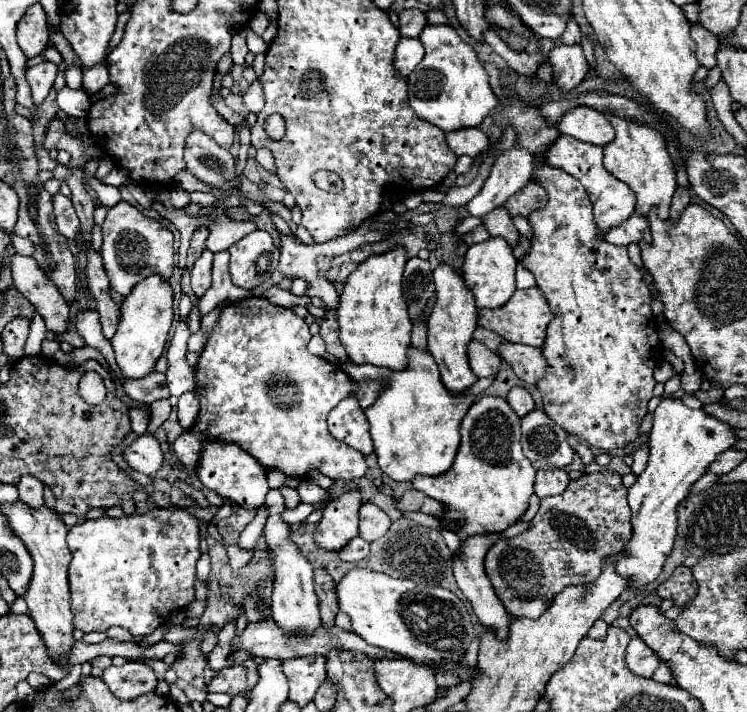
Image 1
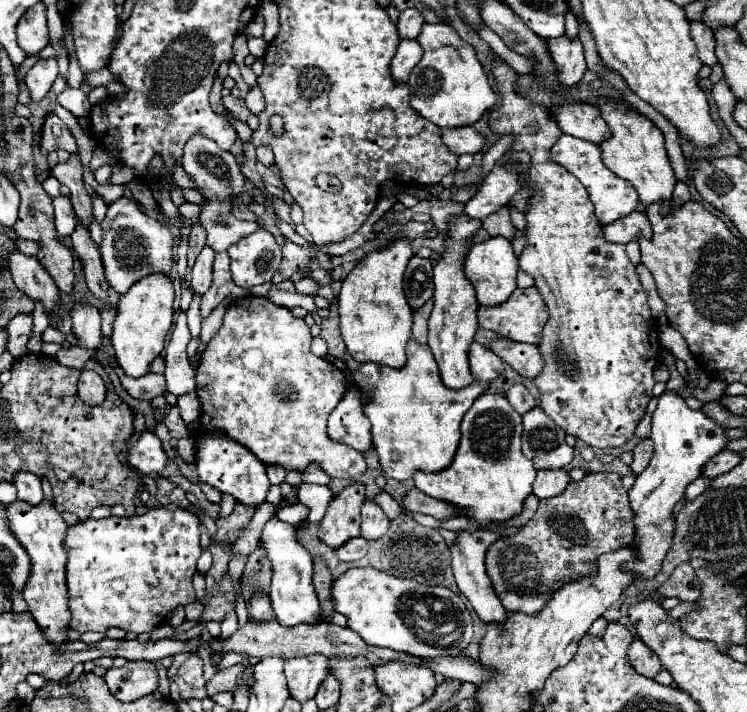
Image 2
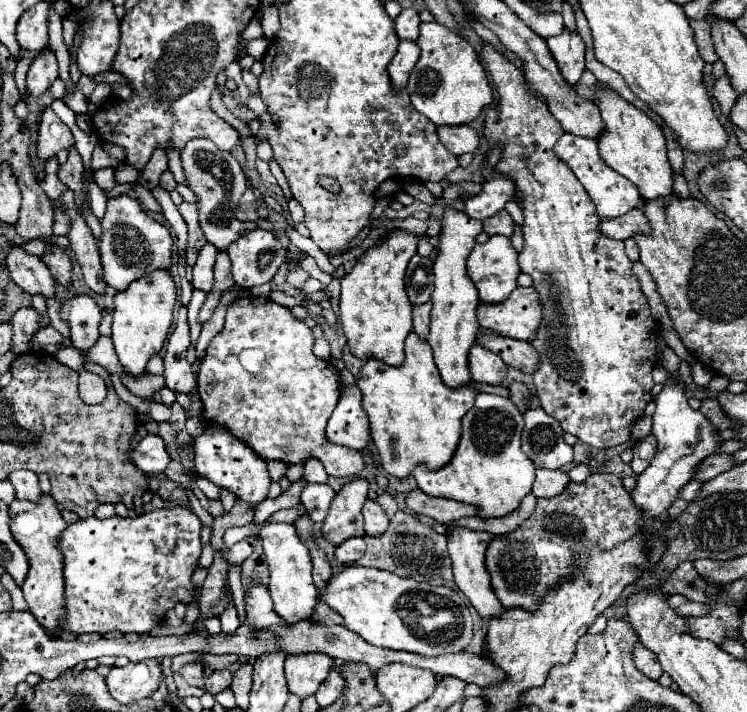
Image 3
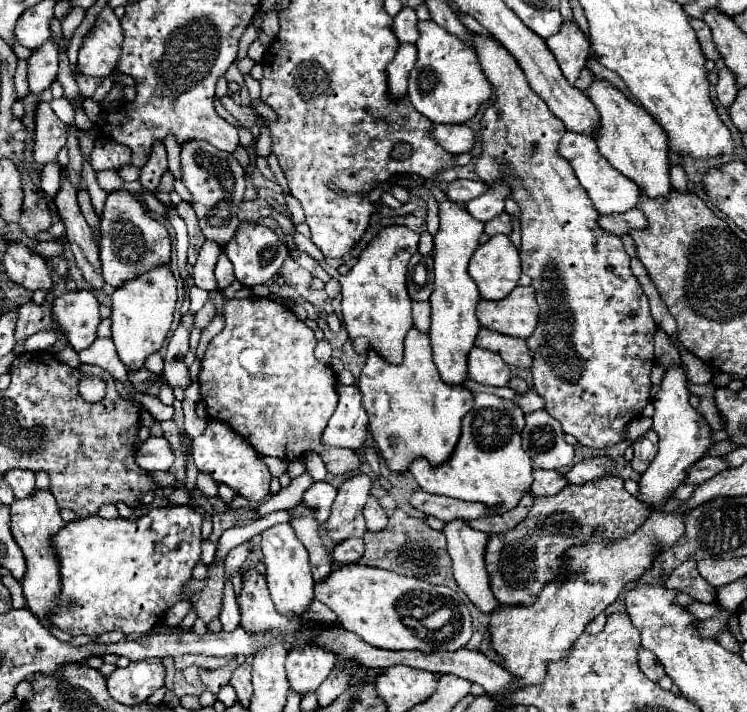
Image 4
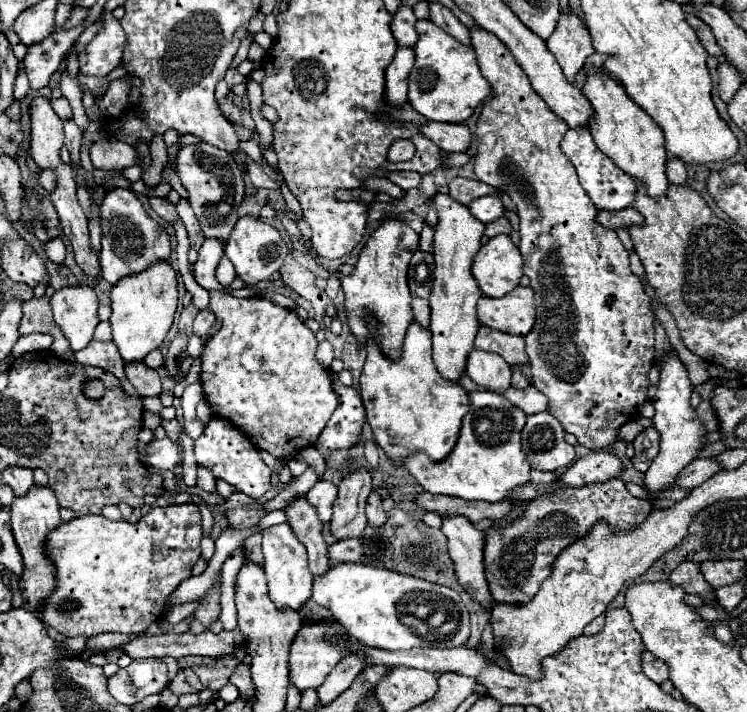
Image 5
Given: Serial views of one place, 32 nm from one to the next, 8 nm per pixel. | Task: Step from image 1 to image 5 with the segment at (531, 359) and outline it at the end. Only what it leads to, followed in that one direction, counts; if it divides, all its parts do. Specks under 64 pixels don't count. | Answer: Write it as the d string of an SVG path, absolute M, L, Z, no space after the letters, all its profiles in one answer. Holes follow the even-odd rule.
M480 326L476 340L474 340L474 348L494 352L494 354L502 356L510 366L528 362L528 356L524 352L524 338L506 334L500 330L492 330L488 326Z

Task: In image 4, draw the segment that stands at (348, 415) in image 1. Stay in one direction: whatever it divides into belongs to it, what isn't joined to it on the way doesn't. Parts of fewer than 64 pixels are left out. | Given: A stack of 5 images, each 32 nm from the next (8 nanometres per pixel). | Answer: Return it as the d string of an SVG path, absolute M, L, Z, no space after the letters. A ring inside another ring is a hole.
M336 384L336 392L338 408L322 434L322 444L330 448L362 448L368 416L362 406L360 390L356 386Z

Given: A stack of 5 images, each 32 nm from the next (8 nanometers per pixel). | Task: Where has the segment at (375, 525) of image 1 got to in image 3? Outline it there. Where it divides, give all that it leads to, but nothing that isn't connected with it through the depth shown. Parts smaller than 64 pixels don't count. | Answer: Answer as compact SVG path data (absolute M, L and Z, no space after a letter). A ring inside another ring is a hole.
M366 500L364 508L364 532L370 536L378 536L382 532L386 532L388 528L388 516L386 512L380 508L380 504L376 500Z

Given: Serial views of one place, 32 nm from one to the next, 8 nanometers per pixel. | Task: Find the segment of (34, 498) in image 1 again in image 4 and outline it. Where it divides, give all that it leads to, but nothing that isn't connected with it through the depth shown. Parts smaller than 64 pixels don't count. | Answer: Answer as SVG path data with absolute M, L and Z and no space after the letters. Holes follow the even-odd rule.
M8 470L4 474L4 480L12 486L16 498L24 498L24 496L30 496L34 490L36 490L36 484L34 484L34 472L28 472L28 470Z

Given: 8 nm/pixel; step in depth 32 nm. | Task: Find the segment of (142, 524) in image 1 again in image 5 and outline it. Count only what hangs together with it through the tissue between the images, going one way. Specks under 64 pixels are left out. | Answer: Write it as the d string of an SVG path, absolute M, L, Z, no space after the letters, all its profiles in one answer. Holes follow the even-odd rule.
M172 504L166 508L152 508L140 522L130 524L126 520L108 520L104 516L80 516L60 524L48 532L44 542L46 558L54 564L56 586L34 614L50 628L58 630L66 638L74 636L98 636L102 632L138 634L160 618L164 600L176 590L180 580L192 576L192 566L200 558L202 518L196 504Z

